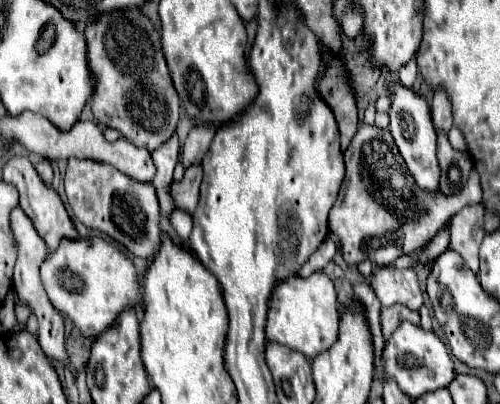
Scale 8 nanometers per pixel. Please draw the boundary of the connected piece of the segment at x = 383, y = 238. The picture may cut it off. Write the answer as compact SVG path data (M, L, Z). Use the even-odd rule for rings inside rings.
M361 124L357 128L357 134L353 136L353 142L349 144L345 156L345 178L343 178L343 190L341 190L341 202L337 202L329 214L329 230L331 230L331 240L337 244L341 242L343 246L343 258L349 264L359 264L361 260L369 258L377 266L387 266L393 264L395 258L403 254L411 254L423 244L427 244L429 238L433 238L441 226L451 220L463 206L467 204L477 204L481 200L481 186L479 186L479 174L473 168L473 174L469 176L469 182L465 184L465 198L457 198L455 194L441 194L437 192L435 196L429 196L427 192L419 190L415 180L411 178L397 146L391 136L391 132L385 128Z

